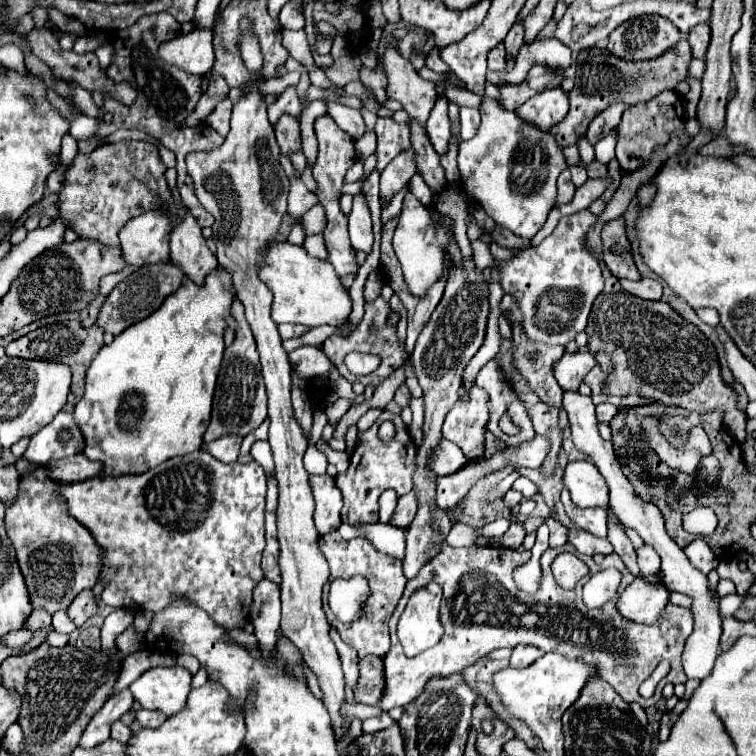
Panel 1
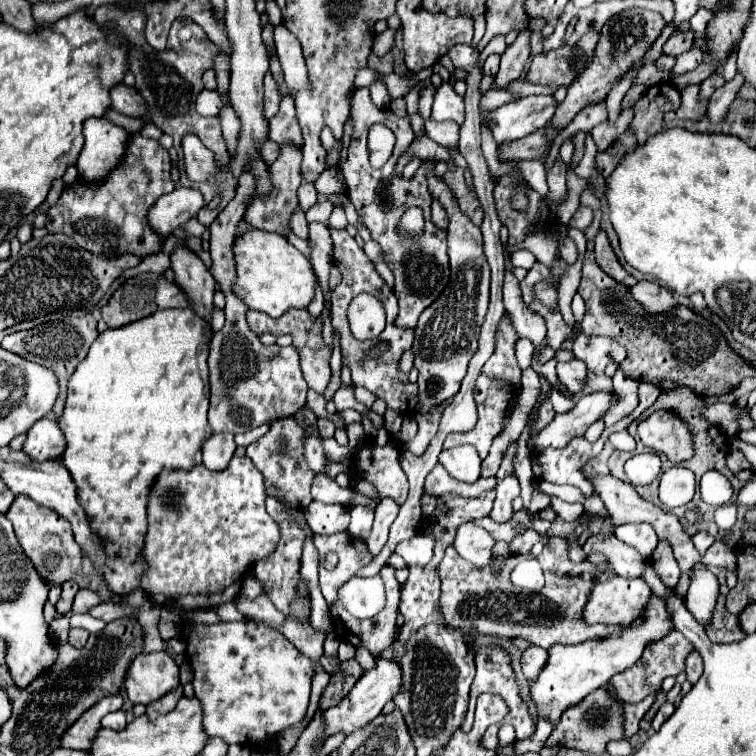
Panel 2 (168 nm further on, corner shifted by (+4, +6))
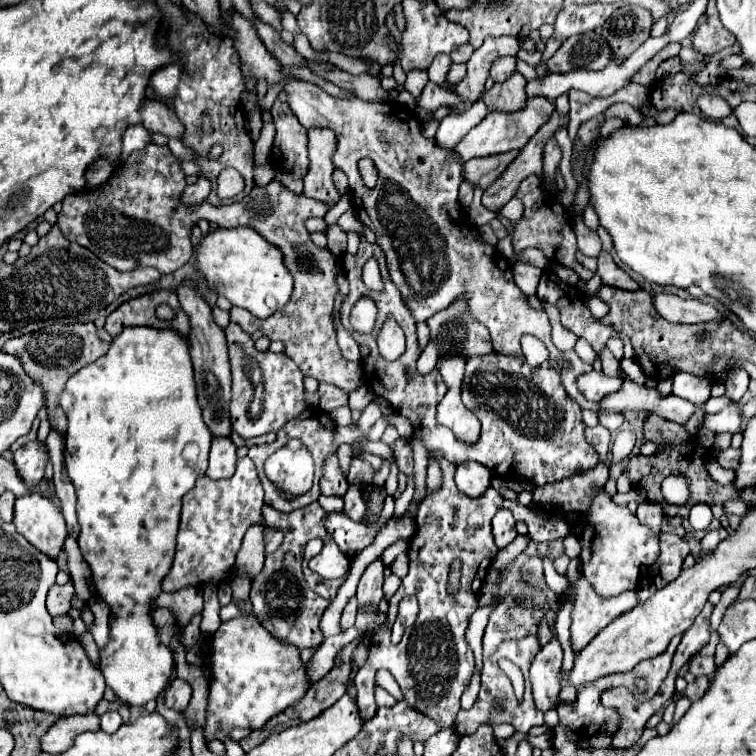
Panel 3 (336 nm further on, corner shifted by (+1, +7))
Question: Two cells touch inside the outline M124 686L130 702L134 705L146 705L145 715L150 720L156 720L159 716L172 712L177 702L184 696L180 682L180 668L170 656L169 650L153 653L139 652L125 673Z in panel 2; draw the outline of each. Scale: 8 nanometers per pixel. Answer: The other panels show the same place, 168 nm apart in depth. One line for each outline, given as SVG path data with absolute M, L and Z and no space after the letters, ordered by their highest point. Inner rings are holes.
M169 650L142 653L130 663L124 686L130 702L149 705L181 685L180 668Z
M182 685L173 689L172 692L162 696L161 699L156 700L152 704L146 705L145 715L150 718L150 720L156 720L159 716L172 712L177 705L177 702L183 697Z

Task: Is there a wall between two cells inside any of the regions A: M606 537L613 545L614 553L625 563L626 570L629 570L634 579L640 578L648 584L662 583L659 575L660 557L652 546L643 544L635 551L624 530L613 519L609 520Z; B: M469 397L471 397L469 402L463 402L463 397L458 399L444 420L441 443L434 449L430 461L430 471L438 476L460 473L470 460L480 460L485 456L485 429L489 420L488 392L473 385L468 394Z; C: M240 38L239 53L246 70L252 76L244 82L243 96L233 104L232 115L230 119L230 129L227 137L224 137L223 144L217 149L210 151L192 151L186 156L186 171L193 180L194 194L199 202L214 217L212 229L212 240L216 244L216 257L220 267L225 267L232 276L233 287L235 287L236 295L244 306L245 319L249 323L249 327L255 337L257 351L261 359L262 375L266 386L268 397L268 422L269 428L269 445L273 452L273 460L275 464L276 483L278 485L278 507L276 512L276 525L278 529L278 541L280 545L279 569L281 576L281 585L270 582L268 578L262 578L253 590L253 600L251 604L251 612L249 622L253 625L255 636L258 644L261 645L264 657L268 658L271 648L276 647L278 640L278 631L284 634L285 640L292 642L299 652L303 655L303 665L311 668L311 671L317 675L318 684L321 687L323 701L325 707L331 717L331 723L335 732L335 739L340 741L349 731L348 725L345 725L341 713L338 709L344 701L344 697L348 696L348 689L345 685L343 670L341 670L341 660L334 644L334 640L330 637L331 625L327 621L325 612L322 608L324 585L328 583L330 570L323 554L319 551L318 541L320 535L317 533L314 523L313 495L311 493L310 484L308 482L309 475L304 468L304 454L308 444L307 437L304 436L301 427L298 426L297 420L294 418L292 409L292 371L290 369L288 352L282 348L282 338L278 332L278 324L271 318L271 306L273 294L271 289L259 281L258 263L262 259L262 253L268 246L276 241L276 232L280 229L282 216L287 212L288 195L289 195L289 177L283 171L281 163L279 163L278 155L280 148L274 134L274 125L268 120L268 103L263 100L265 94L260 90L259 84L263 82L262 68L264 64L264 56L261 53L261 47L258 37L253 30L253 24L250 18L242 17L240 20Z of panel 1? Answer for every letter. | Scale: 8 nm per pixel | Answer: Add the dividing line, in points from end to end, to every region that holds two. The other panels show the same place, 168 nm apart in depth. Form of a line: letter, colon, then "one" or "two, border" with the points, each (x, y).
A: two, border (636, 551), (635, 559), (639, 569), (644, 574), (658, 574)
B: two, border (442, 439), (452, 441), (470, 459)
C: two, border (280, 586), (280, 608), (280, 630)

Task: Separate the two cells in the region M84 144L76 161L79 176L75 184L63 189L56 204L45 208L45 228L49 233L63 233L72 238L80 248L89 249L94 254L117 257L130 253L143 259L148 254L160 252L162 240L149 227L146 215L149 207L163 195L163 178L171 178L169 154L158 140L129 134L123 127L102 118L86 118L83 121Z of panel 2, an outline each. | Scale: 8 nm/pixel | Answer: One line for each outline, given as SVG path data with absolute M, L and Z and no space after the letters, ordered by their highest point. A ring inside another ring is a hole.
M106 117L86 118L82 133L84 144L76 161L77 170L85 180L98 181L121 161L129 133Z
M129 134L121 161L98 181L78 176L75 184L63 189L56 204L45 208L45 228L49 233L63 233L80 248L94 254L117 257L130 253L143 259L160 252L162 240L149 227L146 215L149 207L163 195L163 178L171 178L169 154L158 140Z

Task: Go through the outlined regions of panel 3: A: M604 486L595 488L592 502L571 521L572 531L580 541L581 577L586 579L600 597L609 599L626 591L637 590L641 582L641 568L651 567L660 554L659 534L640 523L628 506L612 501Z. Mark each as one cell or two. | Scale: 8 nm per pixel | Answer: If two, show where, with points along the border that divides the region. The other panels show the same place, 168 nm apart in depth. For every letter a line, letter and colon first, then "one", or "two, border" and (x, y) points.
A: one

